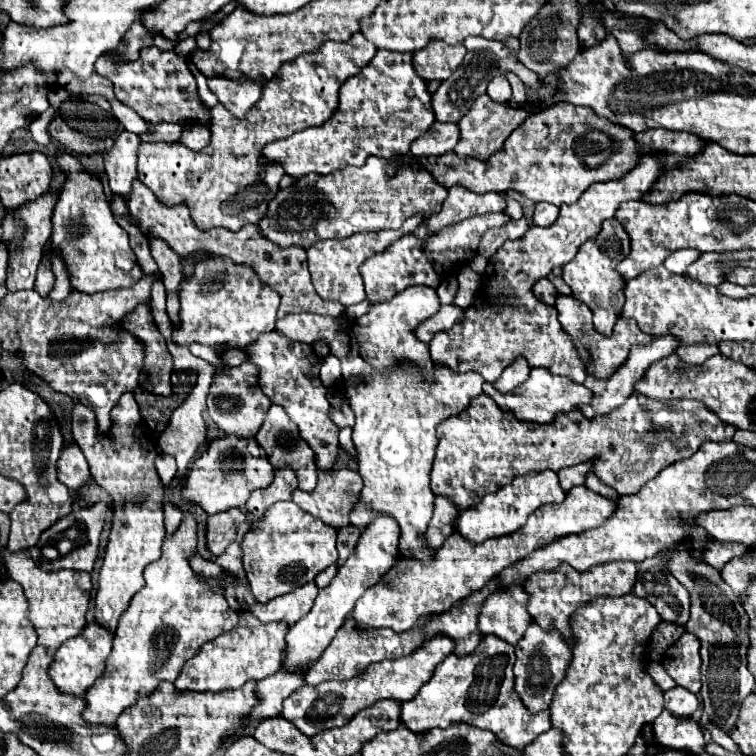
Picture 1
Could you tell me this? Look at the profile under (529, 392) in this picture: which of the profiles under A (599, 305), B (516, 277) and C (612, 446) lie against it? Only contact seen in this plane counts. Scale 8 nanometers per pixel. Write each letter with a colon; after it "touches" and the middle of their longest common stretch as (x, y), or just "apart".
A: apart
B: touches (557, 374)
C: touches (522, 419)

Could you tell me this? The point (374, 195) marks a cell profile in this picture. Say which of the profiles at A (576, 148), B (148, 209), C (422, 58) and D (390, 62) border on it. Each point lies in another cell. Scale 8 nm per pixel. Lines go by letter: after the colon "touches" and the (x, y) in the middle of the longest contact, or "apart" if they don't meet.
A: touches (431, 173)
B: touches (275, 242)
C: apart
D: touches (353, 165)

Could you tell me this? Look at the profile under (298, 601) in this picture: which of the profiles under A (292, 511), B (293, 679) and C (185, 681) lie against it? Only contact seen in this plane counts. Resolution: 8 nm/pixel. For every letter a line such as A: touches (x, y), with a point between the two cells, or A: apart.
A: touches (284, 594)
B: apart
C: touches (268, 621)

